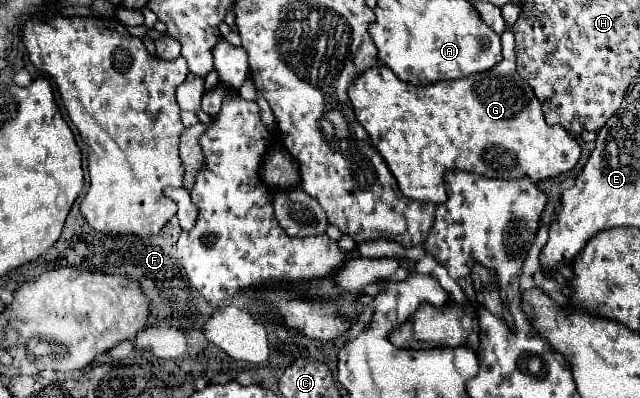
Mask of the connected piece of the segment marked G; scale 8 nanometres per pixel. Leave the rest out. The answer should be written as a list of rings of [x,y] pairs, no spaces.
[[[506,27],[500,37],[504,59],[496,67],[482,73],[414,87],[410,83],[400,81],[390,67],[376,65],[360,73],[350,85],[348,97],[356,119],[370,135],[372,145],[384,157],[388,169],[398,181],[400,191],[406,197],[416,201],[430,201],[436,205],[444,203],[446,169],[462,169],[500,179],[518,179],[522,175],[528,175],[534,183],[538,183],[542,179],[570,171],[580,159],[580,145],[560,125],[548,125],[544,121],[542,107],[534,91],[518,75],[512,27]]]

